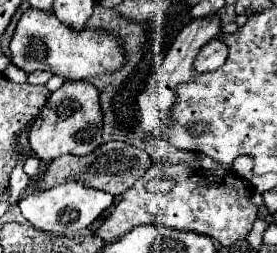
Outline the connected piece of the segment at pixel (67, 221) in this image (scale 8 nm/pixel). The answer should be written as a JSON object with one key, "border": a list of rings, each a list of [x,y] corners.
{"border":[[[67,180],[59,186],[47,188],[47,190],[35,190],[31,192],[27,198],[23,198],[19,202],[21,214],[39,230],[45,232],[53,232],[53,234],[61,234],[61,236],[75,236],[79,230],[87,228],[103,210],[107,210],[113,204],[113,196],[103,192],[103,190],[95,190],[89,188],[81,182],[75,180]]]}

